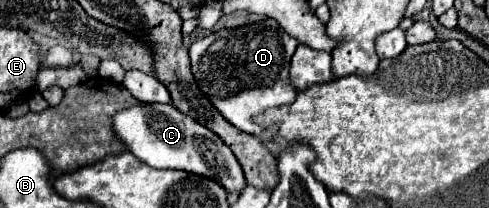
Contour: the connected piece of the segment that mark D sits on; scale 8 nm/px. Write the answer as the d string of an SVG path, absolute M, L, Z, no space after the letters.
M255 22L239 28L221 28L189 46L191 72L209 98L209 102L239 130L257 136L263 144L269 144L277 132L275 126L263 130L253 124L251 118L265 108L291 104L295 100L295 88L289 80L289 62L297 48L297 40L277 28L277 22Z

